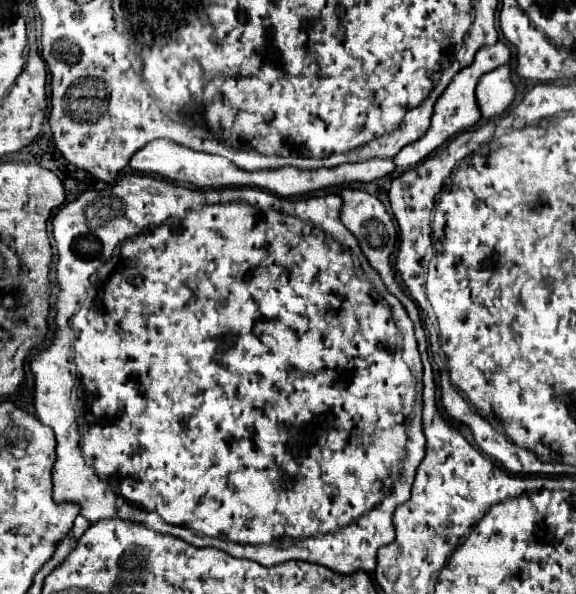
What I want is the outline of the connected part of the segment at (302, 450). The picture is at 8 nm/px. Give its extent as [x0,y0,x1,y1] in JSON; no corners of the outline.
[31,173,425,575]

